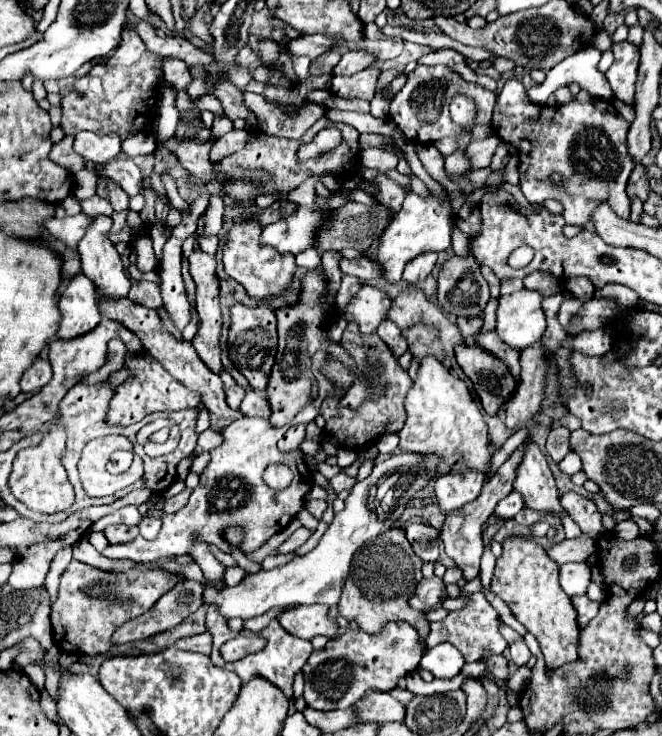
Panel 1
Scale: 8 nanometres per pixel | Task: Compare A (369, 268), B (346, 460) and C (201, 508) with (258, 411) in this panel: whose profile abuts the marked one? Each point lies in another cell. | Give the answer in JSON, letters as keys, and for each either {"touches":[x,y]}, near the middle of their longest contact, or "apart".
{"A":"apart","B":"apart","C":{"touches":[255,417]}}

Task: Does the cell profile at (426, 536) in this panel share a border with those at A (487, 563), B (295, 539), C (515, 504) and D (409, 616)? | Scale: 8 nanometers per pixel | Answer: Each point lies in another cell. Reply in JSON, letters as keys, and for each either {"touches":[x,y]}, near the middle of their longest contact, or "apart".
{"A":"apart","B":"apart","C":"apart","D":{"touches":[411,547]}}

